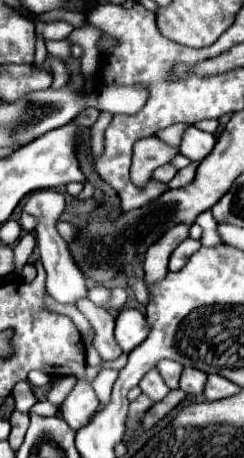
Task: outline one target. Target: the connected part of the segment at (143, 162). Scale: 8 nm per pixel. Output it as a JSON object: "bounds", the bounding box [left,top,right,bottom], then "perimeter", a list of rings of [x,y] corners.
{"bounds":[130,137,178,187],"perimeter":[[[158,137],[140,139],[134,143],[134,157],[130,167],[130,181],[136,187],[146,187],[152,177],[152,171],[160,165],[170,163],[170,159],[178,153],[176,147],[166,145]]]}

